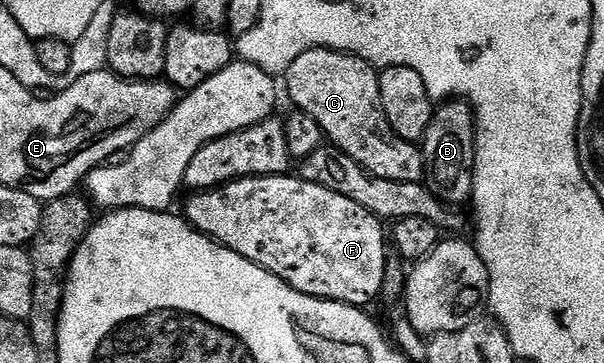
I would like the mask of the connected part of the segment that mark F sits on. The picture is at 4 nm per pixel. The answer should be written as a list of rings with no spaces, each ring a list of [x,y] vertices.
[[[288,173],[234,179],[233,182],[223,183],[210,191],[197,191],[186,197],[185,218],[196,231],[203,232],[233,253],[253,261],[258,267],[273,273],[301,293],[362,308],[366,308],[367,303],[373,302],[375,298],[378,300],[383,294],[389,258],[389,239],[385,234],[384,224],[377,216],[361,209],[357,201],[349,201],[349,197],[333,193],[333,189],[313,185]]]

